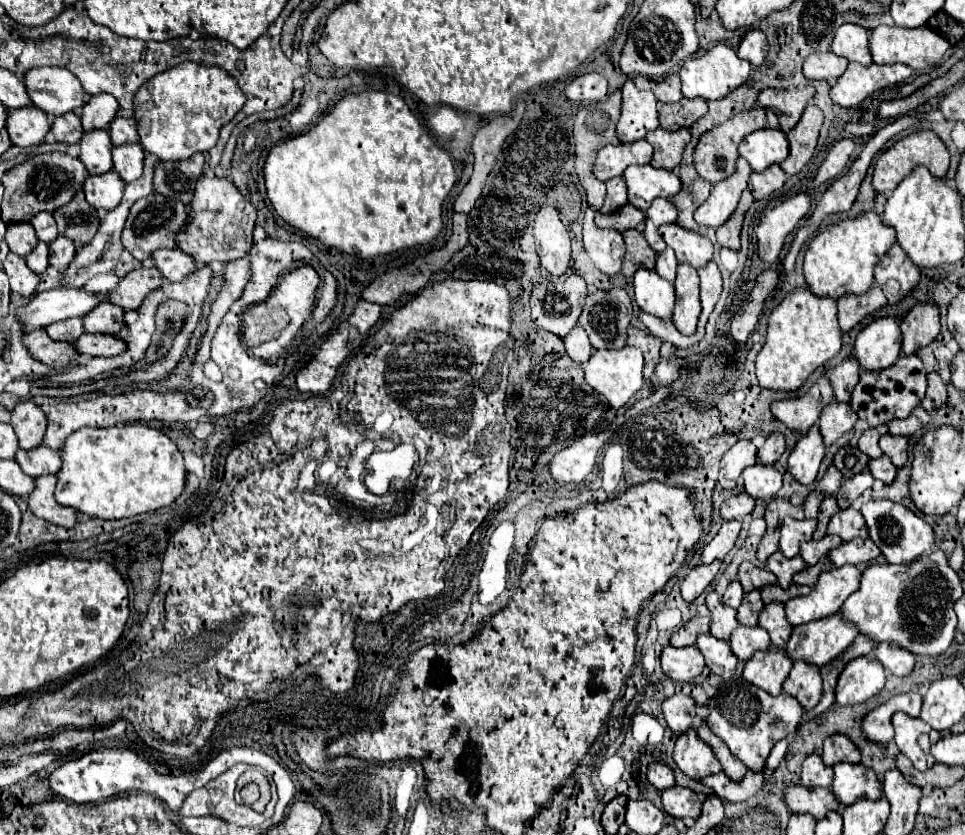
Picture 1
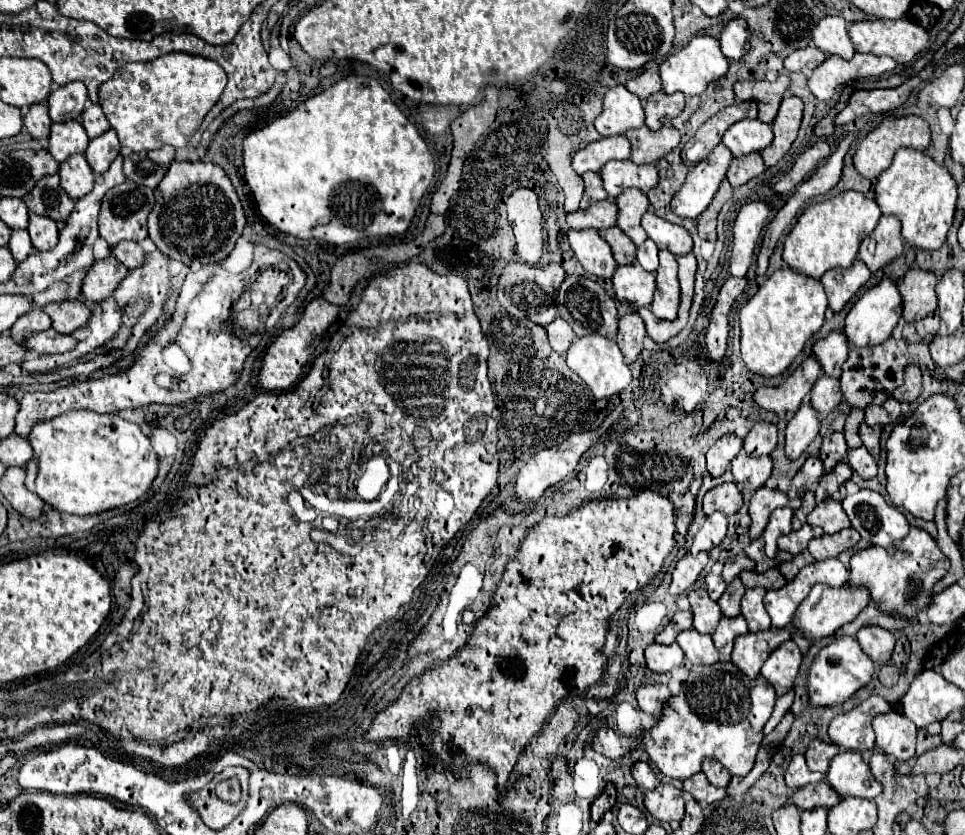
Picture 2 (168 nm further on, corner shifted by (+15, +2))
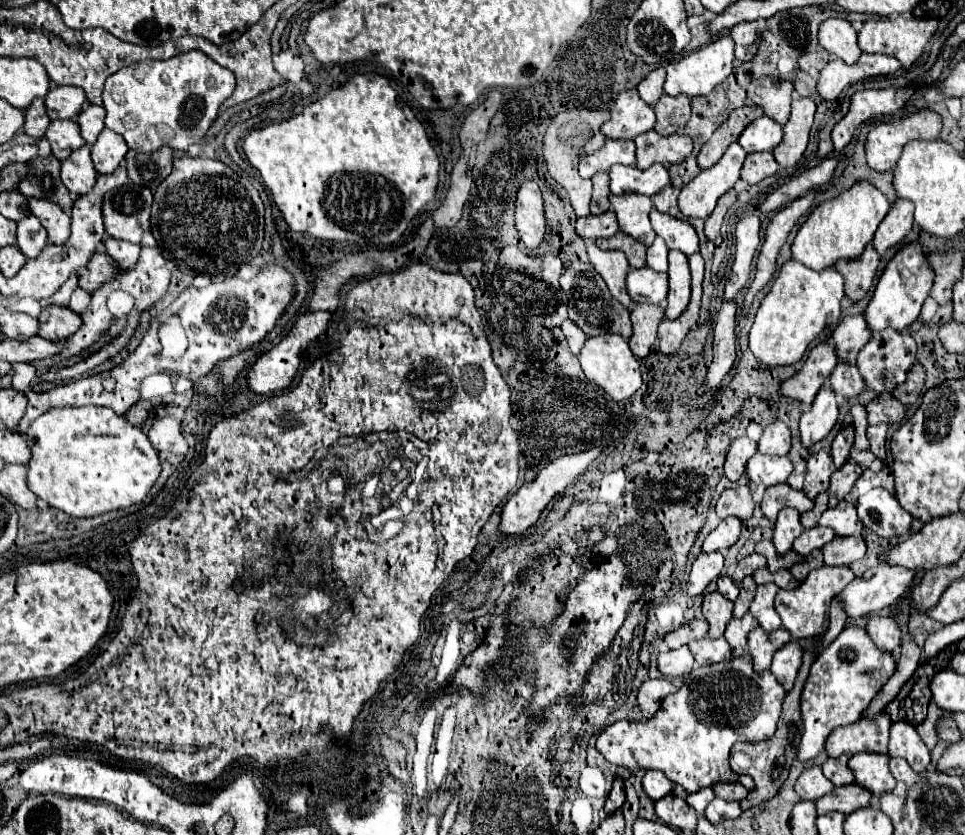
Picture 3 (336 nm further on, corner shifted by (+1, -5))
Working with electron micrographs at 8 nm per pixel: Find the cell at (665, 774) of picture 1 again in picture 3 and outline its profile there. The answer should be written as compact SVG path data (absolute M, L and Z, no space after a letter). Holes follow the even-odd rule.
M646 771L646 775L642 777L642 787L652 801L654 797L662 799L672 793L672 781L662 771Z

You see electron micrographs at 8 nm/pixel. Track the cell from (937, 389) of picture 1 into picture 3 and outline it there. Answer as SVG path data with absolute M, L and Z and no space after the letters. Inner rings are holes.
M914 363L910 367L910 373L906 377L906 381L902 385L898 385L898 389L892 389L892 395L902 401L904 405L910 405L910 403L916 403L920 393L922 393L922 387L924 387L924 367L920 363Z

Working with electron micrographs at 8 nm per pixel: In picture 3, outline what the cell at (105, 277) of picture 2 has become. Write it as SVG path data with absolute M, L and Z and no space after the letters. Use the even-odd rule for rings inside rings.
M98 251L94 253L94 257L90 257L90 265L86 265L82 273L78 273L78 285L88 293L94 293L104 281L116 275L118 275L118 265L114 265L108 253Z

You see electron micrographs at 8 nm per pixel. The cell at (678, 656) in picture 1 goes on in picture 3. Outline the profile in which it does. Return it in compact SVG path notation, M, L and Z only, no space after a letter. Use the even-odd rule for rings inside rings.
M686 645L682 649L658 655L658 669L664 677L684 677L692 671L692 667L694 667L694 657L690 655L690 649Z

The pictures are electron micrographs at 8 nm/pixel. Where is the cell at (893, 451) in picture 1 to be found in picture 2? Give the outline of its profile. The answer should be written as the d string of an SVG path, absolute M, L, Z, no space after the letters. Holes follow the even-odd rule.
M862 424L860 426L860 438L864 442L864 446L868 448L868 452L872 454L872 458L880 458L880 426L868 426L868 424Z

